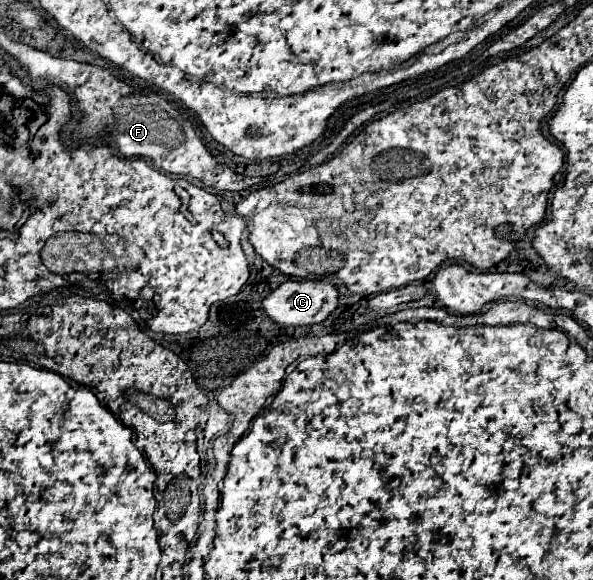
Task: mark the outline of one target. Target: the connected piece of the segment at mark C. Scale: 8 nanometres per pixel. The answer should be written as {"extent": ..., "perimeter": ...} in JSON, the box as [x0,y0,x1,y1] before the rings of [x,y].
{"extent":[266,280,338,326],"perimeter":[[[304,280],[304,282],[284,282],[266,300],[266,314],[286,326],[308,326],[324,322],[338,308],[338,290],[330,280]]]}

